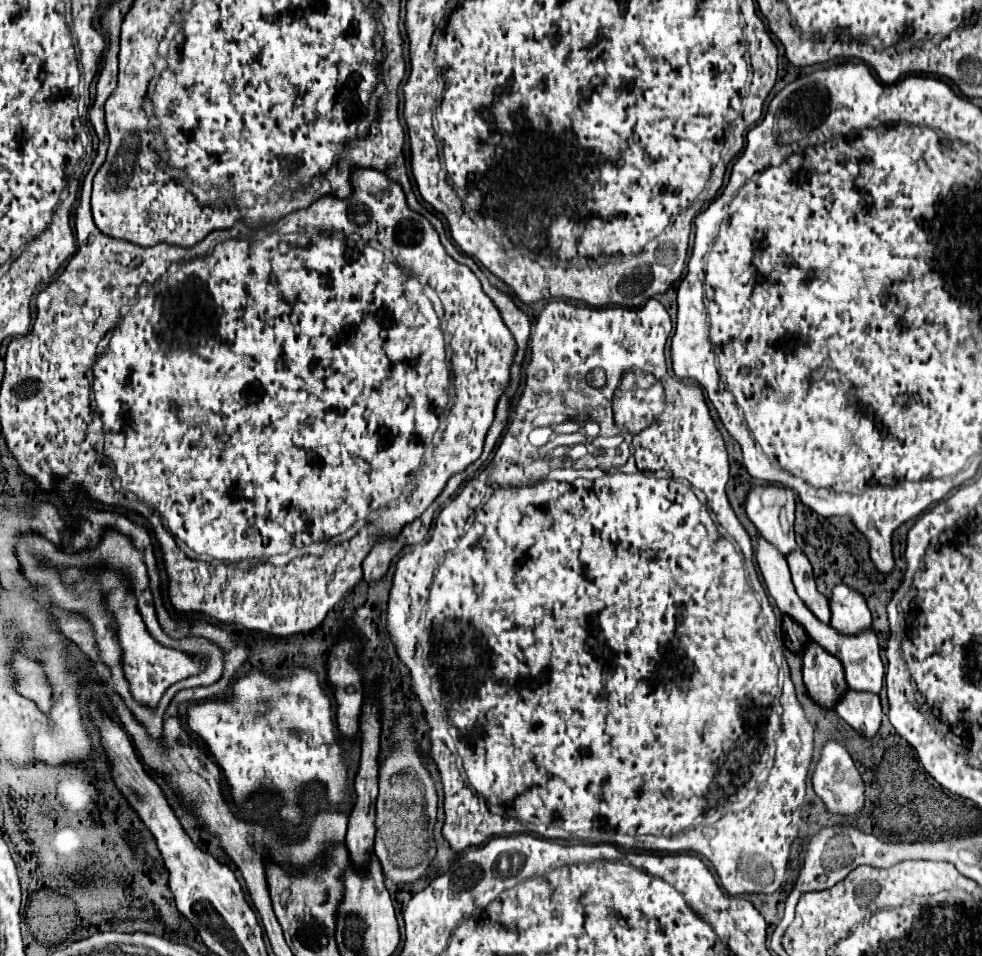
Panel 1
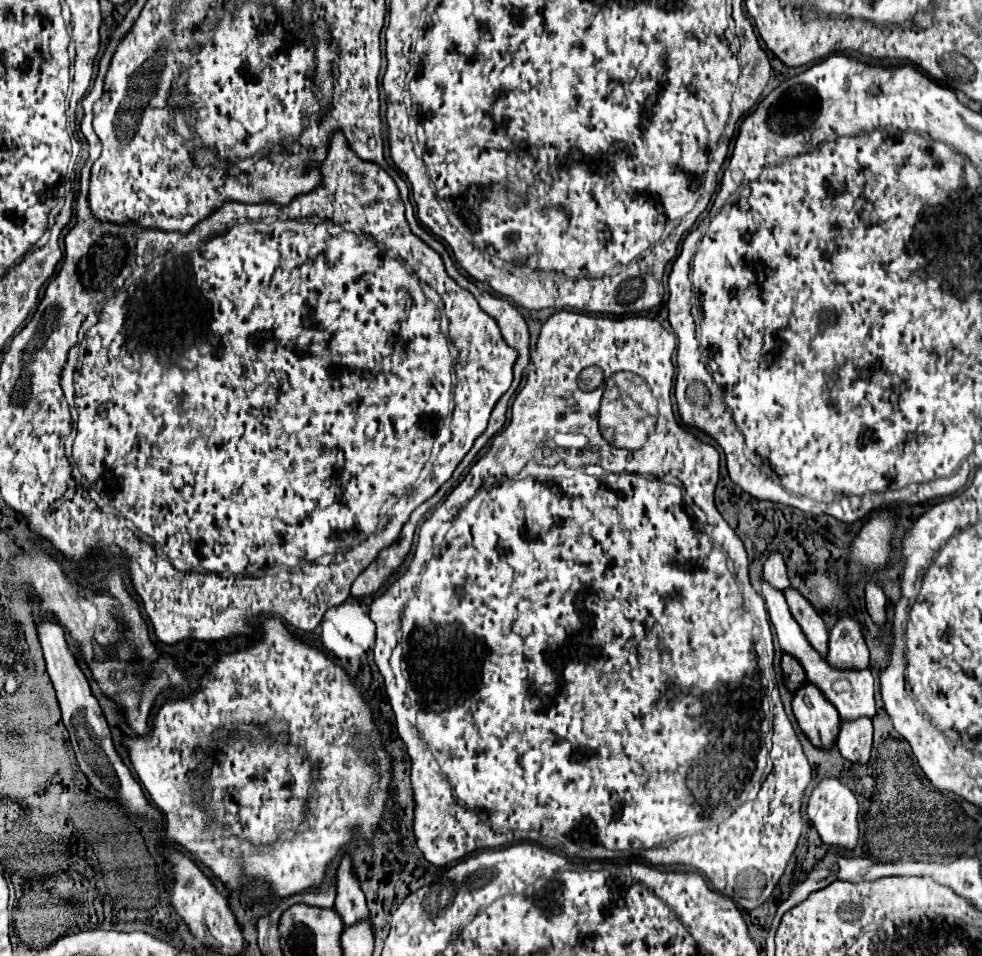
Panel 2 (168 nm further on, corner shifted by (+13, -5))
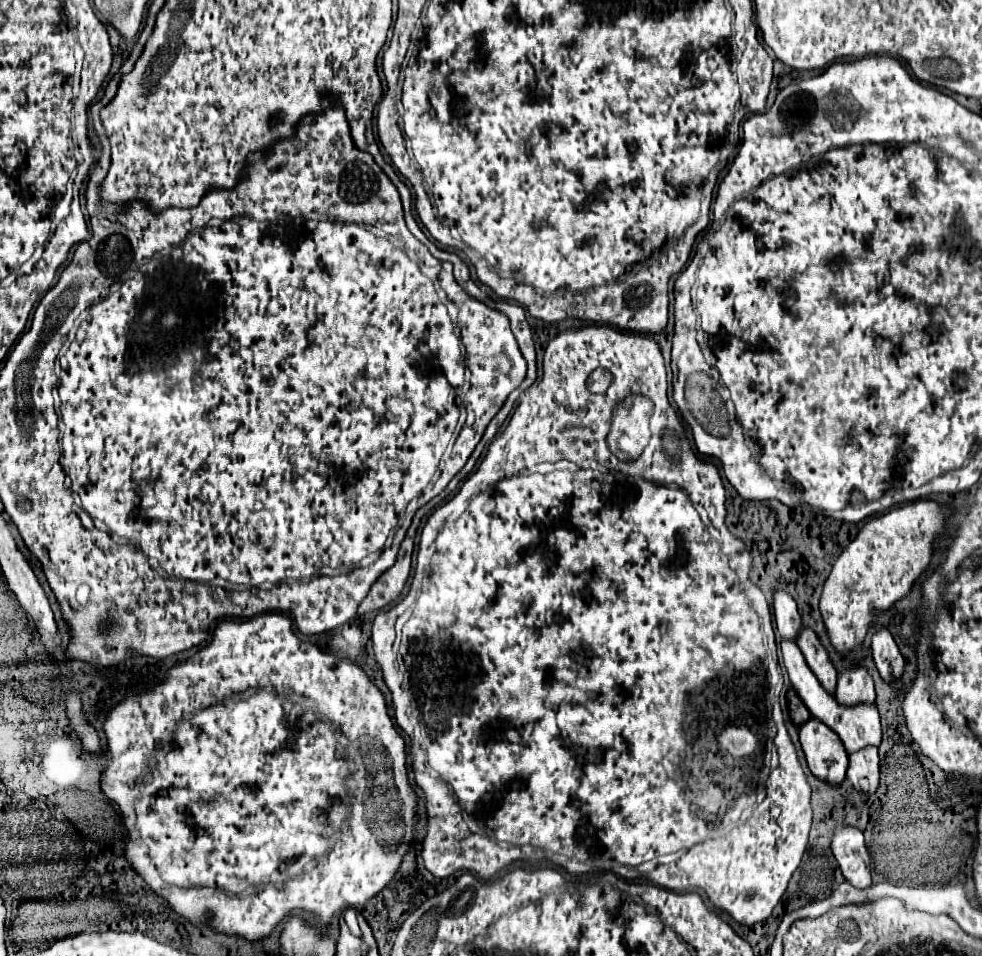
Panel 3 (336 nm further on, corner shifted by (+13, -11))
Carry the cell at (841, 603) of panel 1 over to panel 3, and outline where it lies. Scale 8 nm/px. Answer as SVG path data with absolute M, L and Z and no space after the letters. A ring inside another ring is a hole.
M851 667L839 675L835 699L841 705L861 705L875 703L873 679L865 667Z

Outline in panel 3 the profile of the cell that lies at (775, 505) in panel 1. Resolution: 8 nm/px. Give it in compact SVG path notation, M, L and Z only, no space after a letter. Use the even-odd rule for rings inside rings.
M777 591L773 607L775 607L775 623L777 623L779 635L783 639L797 641L801 633L801 615L797 611L793 597L787 595L785 591Z

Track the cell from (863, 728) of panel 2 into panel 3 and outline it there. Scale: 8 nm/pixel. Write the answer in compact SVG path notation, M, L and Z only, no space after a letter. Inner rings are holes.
M865 747L865 749L849 755L847 779L851 781L855 791L873 795L879 787L879 777L881 777L881 771L879 771L877 749Z

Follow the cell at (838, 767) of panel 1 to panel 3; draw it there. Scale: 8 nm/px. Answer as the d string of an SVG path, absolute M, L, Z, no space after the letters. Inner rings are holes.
M837 827L831 841L833 855L843 871L843 877L857 889L873 885L871 859L863 841L863 833L855 827Z

